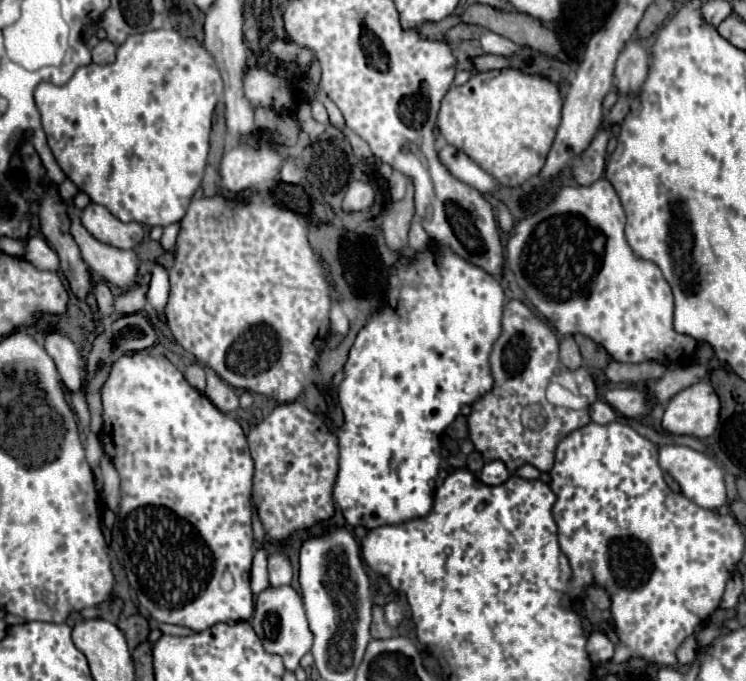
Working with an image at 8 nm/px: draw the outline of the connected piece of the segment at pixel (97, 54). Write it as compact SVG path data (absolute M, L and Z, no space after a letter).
M99 41L99 45L97 47L93 47L93 61L95 63L111 63L111 61L115 61L115 51L117 51L117 47L111 43L111 41Z

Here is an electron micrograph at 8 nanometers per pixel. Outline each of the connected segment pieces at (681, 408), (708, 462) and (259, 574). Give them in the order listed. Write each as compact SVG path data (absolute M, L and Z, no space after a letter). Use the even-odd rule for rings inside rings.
M707 381L679 391L665 405L661 427L673 435L705 439L719 423L719 399Z
M663 445L659 447L659 465L673 475L673 479L679 483L683 495L691 499L695 505L705 507L705 509L719 509L727 497L725 497L725 479L723 479L723 469L707 455L683 447L683 445Z
M259 547L253 555L253 565L251 565L251 589L253 595L259 595L263 589L269 585L269 573L267 573L267 551Z

